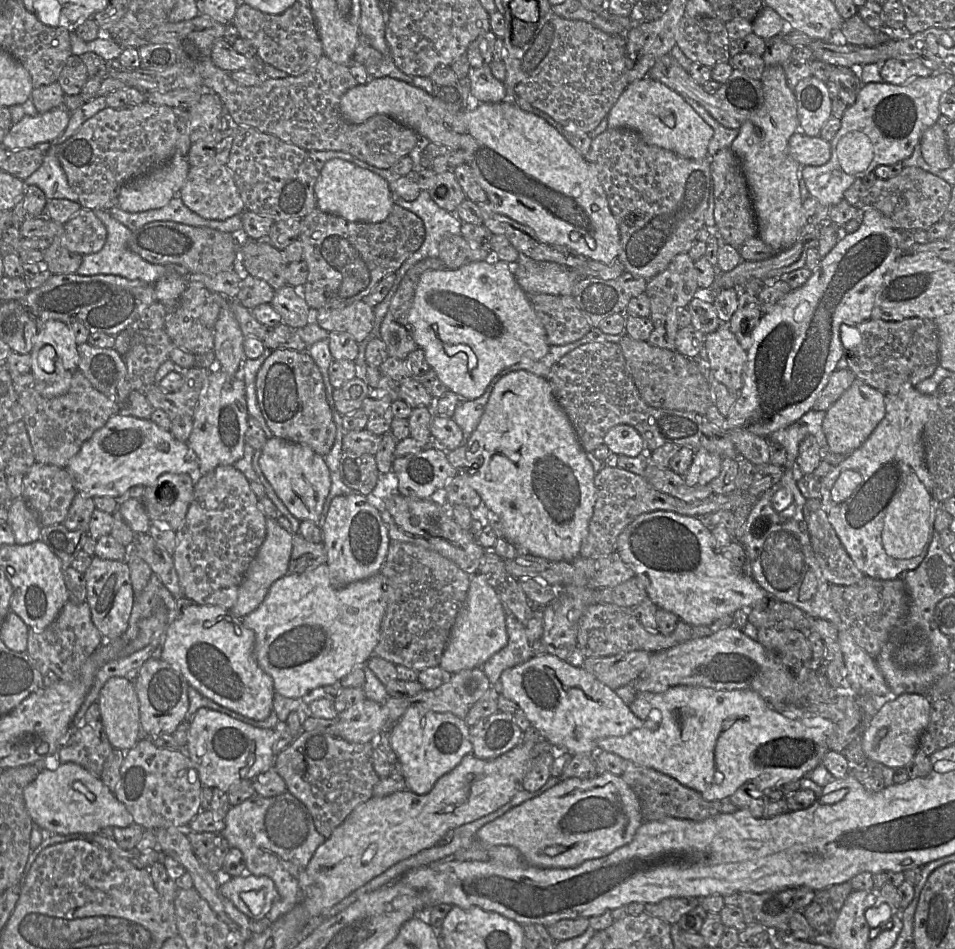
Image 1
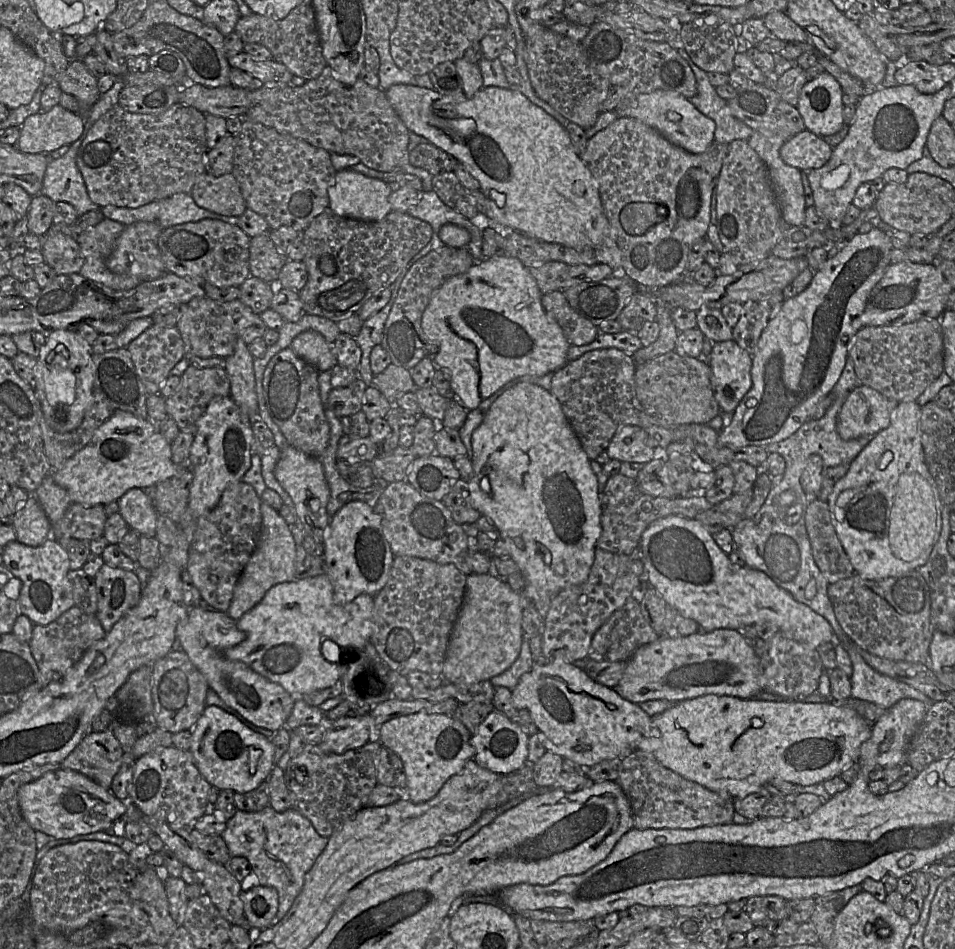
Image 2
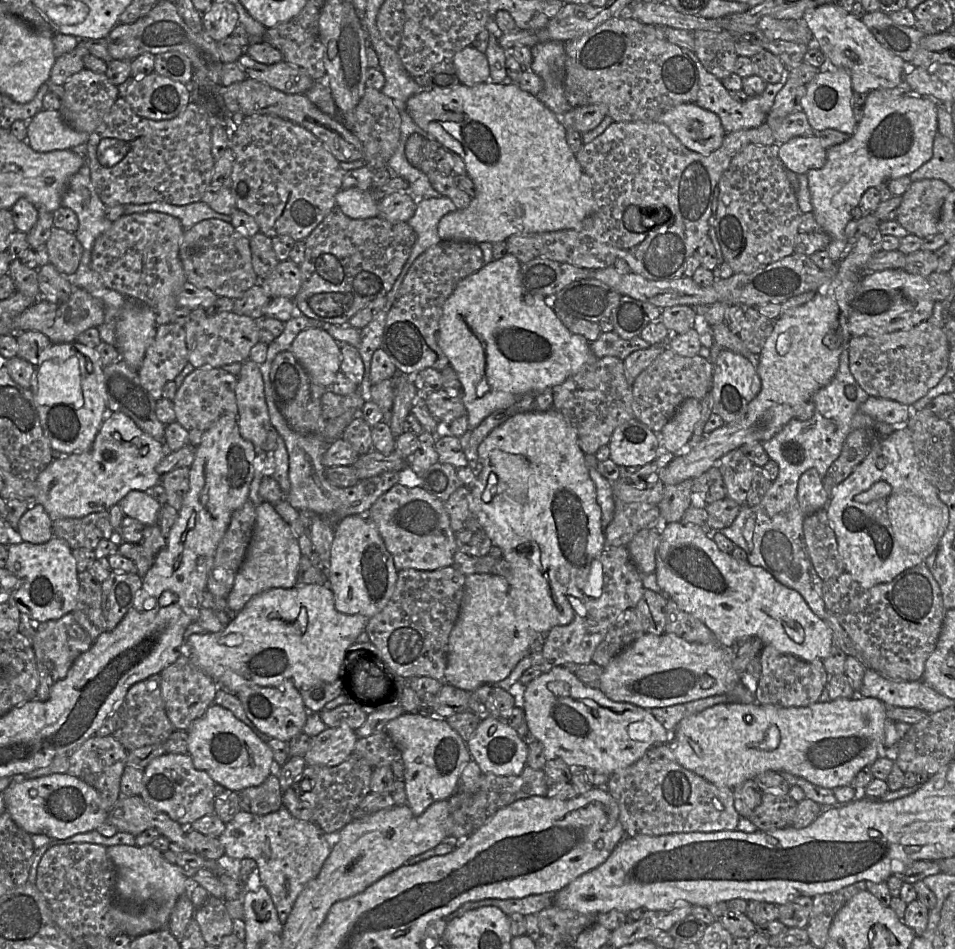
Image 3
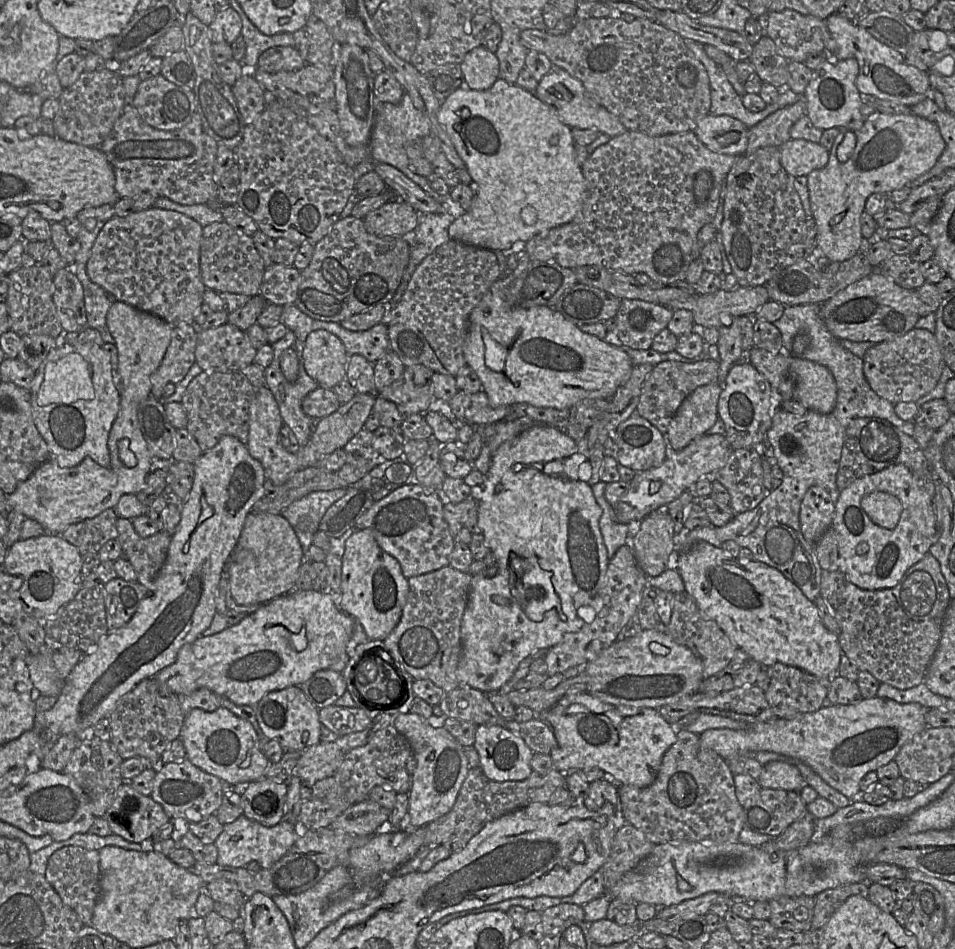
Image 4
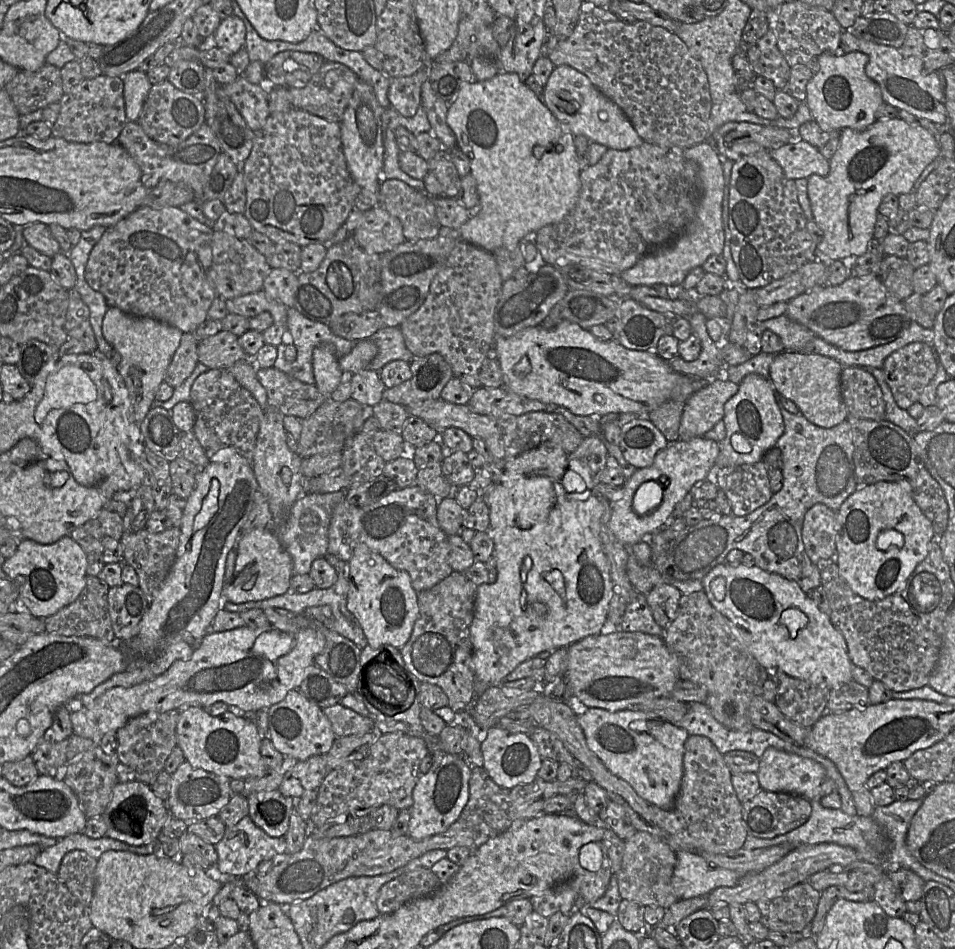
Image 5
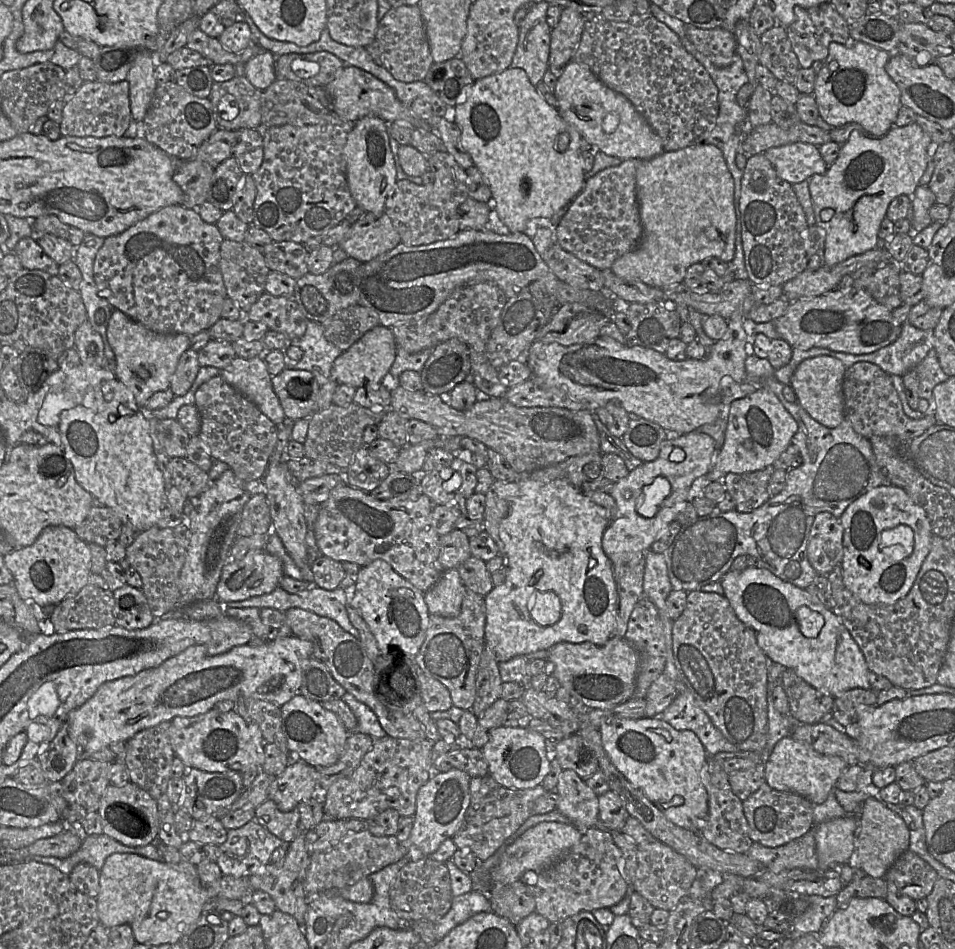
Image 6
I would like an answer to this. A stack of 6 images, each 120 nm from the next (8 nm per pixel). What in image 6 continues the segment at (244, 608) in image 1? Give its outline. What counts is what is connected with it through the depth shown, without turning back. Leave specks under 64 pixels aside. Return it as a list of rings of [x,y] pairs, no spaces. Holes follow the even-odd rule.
[[[265,549],[251,550],[222,568],[215,598],[219,603],[242,601],[272,592],[284,576],[281,561]]]

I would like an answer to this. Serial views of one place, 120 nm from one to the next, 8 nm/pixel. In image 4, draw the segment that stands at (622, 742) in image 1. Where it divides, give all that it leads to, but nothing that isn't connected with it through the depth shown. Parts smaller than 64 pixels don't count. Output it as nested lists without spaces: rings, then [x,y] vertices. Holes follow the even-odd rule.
[[[875,696],[872,698],[860,698],[858,701],[850,704],[837,704],[837,705],[831,705],[827,707],[821,707],[815,712],[805,713],[791,719],[783,719],[783,718],[775,717],[774,719],[767,722],[748,723],[746,727],[739,730],[727,729],[727,728],[709,729],[704,731],[702,734],[700,734],[699,737],[700,737],[700,742],[704,748],[713,750],[726,761],[730,761],[731,759],[738,759],[742,757],[753,757],[754,754],[762,751],[774,752],[777,754],[782,754],[791,758],[798,759],[803,763],[805,763],[806,765],[808,765],[809,767],[811,767],[829,786],[836,789],[837,791],[845,795],[847,798],[854,800],[854,799],[860,798],[861,794],[863,794],[863,792],[860,791],[860,787],[859,787],[859,784],[862,778],[868,772],[876,771],[878,768],[894,760],[897,753],[901,749],[901,747],[906,742],[908,742],[915,734],[919,733],[920,731],[922,731],[924,728],[927,727],[925,718],[924,718],[925,709],[932,709],[932,708],[925,708],[918,703],[898,703],[892,699]]]

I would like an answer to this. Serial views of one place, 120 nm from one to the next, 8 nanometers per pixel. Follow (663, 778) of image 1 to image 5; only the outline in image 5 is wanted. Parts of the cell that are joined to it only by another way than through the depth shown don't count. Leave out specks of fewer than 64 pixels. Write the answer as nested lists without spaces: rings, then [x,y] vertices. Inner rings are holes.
[[[689,735],[684,748],[680,790],[670,809],[651,805],[654,821],[678,844],[710,853],[725,853],[742,848],[748,835],[742,817],[742,803],[732,786],[732,773],[723,755],[705,736]]]

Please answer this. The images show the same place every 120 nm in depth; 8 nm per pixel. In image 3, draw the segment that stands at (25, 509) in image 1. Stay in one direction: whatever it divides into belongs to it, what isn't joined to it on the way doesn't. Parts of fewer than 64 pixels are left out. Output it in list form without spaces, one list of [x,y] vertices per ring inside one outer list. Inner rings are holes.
[[[32,502],[21,516],[15,531],[24,542],[43,544],[54,536],[52,522],[44,507]]]

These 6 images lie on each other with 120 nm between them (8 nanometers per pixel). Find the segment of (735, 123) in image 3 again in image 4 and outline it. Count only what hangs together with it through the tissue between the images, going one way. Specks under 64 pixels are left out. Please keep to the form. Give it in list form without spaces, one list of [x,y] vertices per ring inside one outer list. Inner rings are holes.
[[[684,39],[688,49],[705,67],[709,76],[711,106],[713,116],[728,115],[741,121],[747,128],[752,128],[775,111],[796,103],[803,96],[794,93],[790,88],[780,91],[777,101],[769,104],[760,112],[751,112],[744,107],[722,68],[712,60],[704,50],[704,44],[691,39]]]

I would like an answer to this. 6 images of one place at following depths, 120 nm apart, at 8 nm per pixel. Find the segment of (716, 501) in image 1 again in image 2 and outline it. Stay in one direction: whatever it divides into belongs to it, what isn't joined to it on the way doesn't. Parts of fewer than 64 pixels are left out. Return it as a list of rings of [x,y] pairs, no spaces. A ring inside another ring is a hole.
[[[617,473],[609,476],[601,494],[601,535],[597,548],[615,554],[631,555],[639,550],[643,532],[655,520],[669,515],[694,518],[712,508],[705,496],[654,497],[642,492],[636,479]]]

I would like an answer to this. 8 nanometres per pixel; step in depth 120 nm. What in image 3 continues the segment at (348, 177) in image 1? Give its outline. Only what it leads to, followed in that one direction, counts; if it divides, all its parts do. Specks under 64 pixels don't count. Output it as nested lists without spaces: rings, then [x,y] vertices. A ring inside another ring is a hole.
[[[358,188],[341,189],[335,197],[336,207],[343,214],[351,219],[367,219],[377,217],[379,215],[379,201],[377,201],[371,190],[360,190]]]

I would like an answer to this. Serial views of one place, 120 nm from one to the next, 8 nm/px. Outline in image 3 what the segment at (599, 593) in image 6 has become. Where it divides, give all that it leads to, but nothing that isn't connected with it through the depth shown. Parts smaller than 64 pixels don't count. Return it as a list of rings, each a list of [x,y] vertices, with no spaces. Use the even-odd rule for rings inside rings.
[[[552,408],[546,412],[515,414],[488,434],[478,447],[478,455],[482,470],[471,486],[471,513],[477,516],[493,545],[501,548],[503,558],[509,563],[509,575],[474,573],[466,576],[460,612],[449,637],[444,682],[468,692],[484,684],[495,685],[507,678],[516,665],[529,654],[530,645],[539,636],[547,634],[555,626],[564,626],[573,621],[575,611],[569,597],[588,598],[584,593],[586,579],[593,561],[598,559],[605,548],[604,529],[601,525],[602,512],[597,503],[595,484],[590,477],[585,454],[579,446],[576,432],[561,412]]]

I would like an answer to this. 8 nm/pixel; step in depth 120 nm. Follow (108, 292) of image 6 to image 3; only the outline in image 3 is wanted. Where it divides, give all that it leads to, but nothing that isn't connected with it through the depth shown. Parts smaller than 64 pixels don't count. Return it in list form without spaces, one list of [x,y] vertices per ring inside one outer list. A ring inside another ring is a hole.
[[[165,213],[124,214],[94,242],[91,267],[108,288],[148,306],[158,326],[171,323],[171,315],[178,308],[177,296],[187,282],[179,257],[184,231],[178,218]]]

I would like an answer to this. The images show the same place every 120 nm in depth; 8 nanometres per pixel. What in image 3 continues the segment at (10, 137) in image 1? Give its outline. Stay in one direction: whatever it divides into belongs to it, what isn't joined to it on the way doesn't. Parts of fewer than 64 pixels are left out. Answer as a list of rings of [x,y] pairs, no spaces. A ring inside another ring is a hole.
[[[42,109],[27,122],[26,142],[36,152],[72,149],[86,144],[88,137],[87,133],[76,131],[67,125],[58,110]]]

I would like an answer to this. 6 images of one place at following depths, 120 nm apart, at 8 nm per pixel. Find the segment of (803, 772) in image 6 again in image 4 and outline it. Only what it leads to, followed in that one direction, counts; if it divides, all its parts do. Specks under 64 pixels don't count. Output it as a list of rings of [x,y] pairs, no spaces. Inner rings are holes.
[[[771,761],[763,765],[757,781],[761,788],[781,789],[798,793],[808,785],[795,765],[783,761]]]

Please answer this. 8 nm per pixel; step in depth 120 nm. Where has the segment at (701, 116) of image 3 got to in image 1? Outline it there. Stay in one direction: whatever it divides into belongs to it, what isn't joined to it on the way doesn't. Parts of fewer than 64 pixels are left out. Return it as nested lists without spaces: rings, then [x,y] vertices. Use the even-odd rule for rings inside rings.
[[[649,77],[629,83],[606,118],[608,129],[634,130],[647,144],[672,151],[687,159],[700,160],[708,157],[708,145],[714,135],[713,128],[680,93]]]

